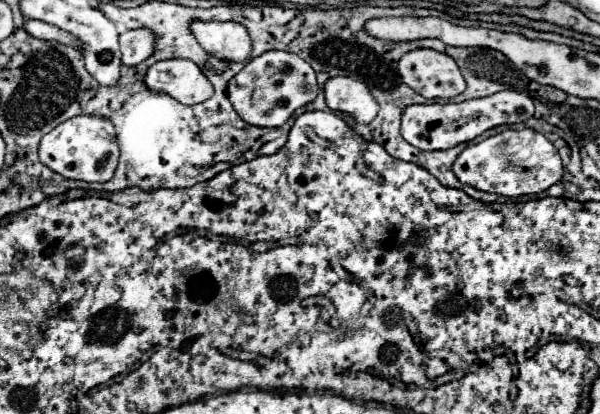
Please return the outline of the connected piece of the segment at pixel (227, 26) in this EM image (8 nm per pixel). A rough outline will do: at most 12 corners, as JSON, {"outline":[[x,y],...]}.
{"outline":[[192,21],[202,49],[222,61],[246,61],[248,29],[236,21]]}

